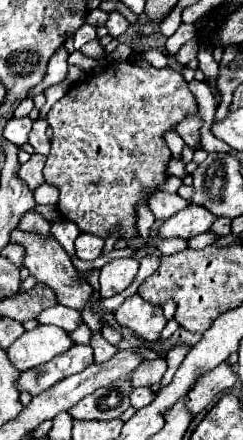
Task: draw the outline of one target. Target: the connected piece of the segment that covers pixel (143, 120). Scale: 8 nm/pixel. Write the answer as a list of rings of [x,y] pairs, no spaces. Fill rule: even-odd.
[[[123,61],[123,63],[109,63],[105,67],[103,73],[99,75],[87,75],[81,83],[75,83],[71,85],[71,89],[67,91],[67,95],[63,99],[59,99],[51,111],[47,113],[47,123],[49,127],[53,129],[53,137],[51,137],[51,153],[47,155],[47,163],[45,163],[45,169],[43,169],[43,175],[45,175],[45,181],[55,185],[59,189],[59,201],[57,201],[57,211],[61,213],[63,219],[67,221],[73,221],[81,231],[85,233],[95,233],[99,237],[107,237],[107,233],[117,227],[121,231],[121,237],[123,239],[133,239],[137,237],[137,211],[135,211],[135,205],[139,199],[145,199],[155,193],[155,187],[161,185],[165,181],[165,169],[167,169],[167,163],[171,159],[171,151],[169,147],[165,145],[163,141],[163,133],[171,127],[175,127],[181,119],[185,119],[187,115],[191,113],[197,113],[197,101],[193,97],[193,93],[189,91],[187,87],[187,81],[181,77],[181,73],[165,67],[165,69],[155,69],[151,67],[147,61],[143,63],[129,63],[129,61]]]

